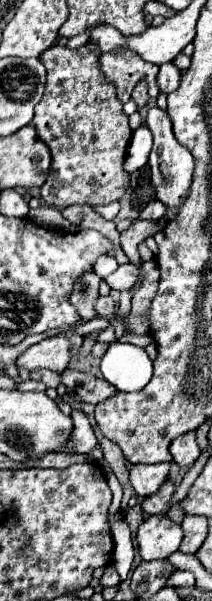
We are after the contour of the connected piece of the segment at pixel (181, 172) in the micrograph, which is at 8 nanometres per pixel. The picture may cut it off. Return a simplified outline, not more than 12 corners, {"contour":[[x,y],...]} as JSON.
{"contour":[[150,107],[148,165],[156,197],[168,207],[160,229],[188,193],[194,159],[172,133],[170,117]]}

